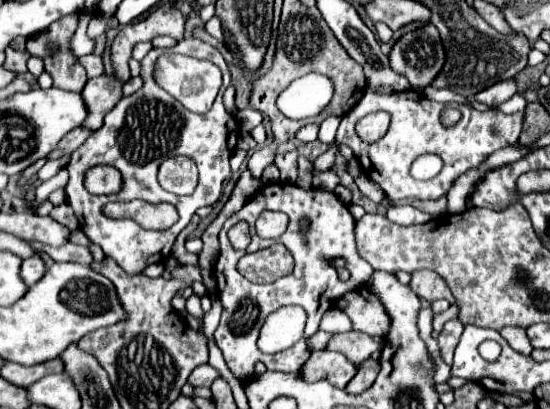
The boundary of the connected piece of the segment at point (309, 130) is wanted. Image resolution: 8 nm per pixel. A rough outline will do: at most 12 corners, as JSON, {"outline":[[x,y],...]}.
{"outline":[[307,124],[297,132],[301,142],[317,140],[319,124]]}

